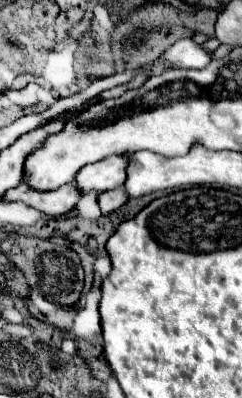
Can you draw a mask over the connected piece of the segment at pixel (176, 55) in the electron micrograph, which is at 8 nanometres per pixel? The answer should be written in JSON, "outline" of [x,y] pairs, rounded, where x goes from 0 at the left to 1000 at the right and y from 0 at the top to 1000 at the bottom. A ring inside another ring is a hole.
{"outline":[[[785,93],[736,98],[678,138],[669,148],[760,168],[760,173],[835,173],[868,158],[868,133],[851,133],[818,108],[802,108]]]}

